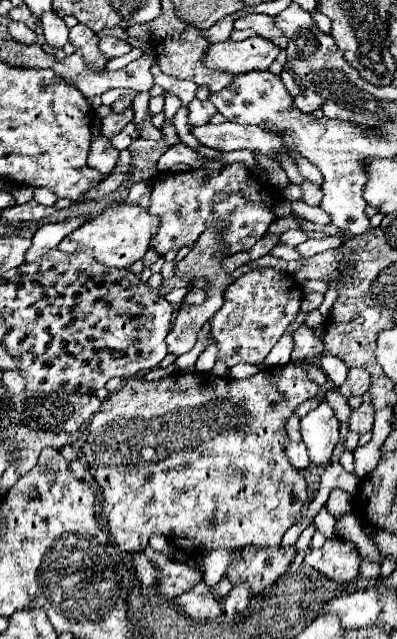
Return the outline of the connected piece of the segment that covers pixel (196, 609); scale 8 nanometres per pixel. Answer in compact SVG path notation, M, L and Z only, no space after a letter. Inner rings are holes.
M204 582L196 584L194 588L184 592L182 596L178 596L176 604L180 606L180 610L186 616L190 616L198 622L218 618L222 614L222 602L216 598L216 594Z

